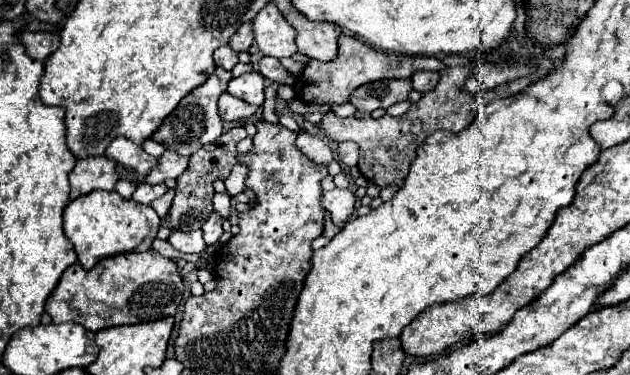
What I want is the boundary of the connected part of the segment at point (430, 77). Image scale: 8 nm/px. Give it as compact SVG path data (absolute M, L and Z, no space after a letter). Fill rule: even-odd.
M416 71L412 75L412 83L414 83L414 89L420 91L420 93L426 93L426 91L432 91L438 83L440 75L438 71Z

